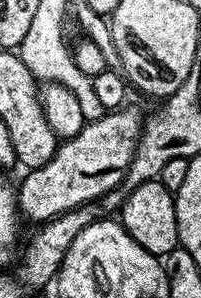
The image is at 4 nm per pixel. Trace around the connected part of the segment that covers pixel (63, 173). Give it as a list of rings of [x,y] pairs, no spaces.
[[[123,107],[106,111],[96,120],[86,121],[82,130],[74,138],[68,138],[59,144],[52,159],[48,159],[48,163],[29,170],[25,174],[27,177],[22,182],[17,182],[16,185],[16,200],[21,212],[25,216],[27,213],[32,220],[38,221],[37,223],[45,223],[62,213],[97,202],[113,189],[119,188],[126,178],[126,173],[130,170],[130,164],[134,158],[144,124],[143,114],[140,115],[136,110],[130,108]]]

